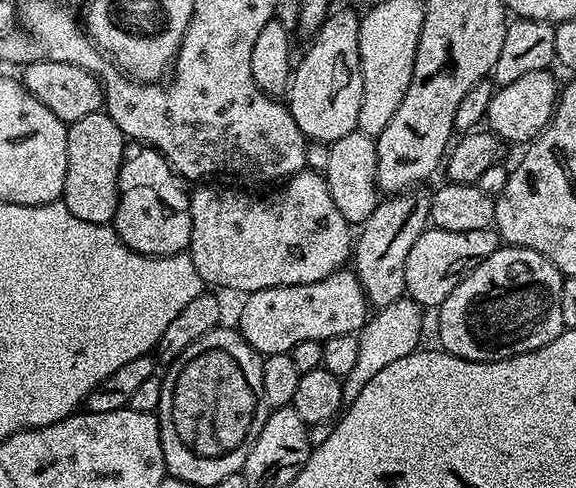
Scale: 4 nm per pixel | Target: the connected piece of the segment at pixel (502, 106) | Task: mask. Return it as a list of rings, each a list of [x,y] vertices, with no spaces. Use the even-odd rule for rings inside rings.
[[[543,68],[537,69],[524,74],[515,82],[498,87],[491,98],[491,106],[487,106],[484,119],[488,131],[493,132],[509,146],[525,143],[528,145],[536,141],[557,110],[559,83],[557,84],[551,73],[552,71]]]

